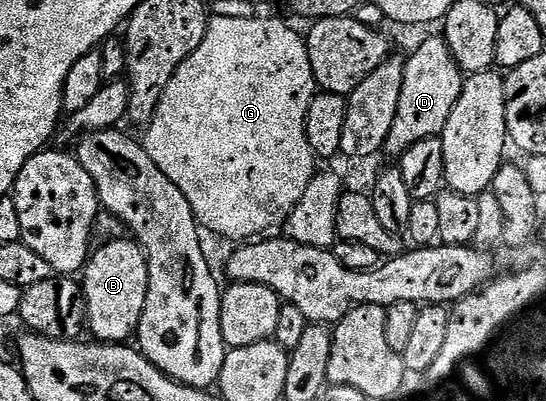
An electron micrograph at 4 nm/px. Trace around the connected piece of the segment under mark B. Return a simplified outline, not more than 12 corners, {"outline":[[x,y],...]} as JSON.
{"outline":[[120,238],[82,271],[87,329],[124,344],[140,329],[148,257]]}

